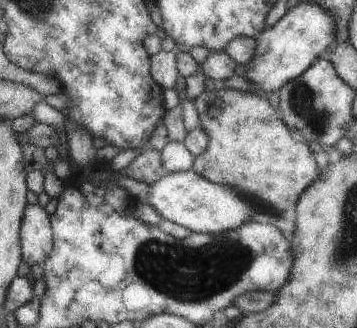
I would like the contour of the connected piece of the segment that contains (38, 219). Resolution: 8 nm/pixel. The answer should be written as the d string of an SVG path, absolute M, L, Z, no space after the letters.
M28 205L22 216L18 232L20 255L28 266L38 264L49 256L52 249L53 235L50 229L49 217L44 208L39 205Z

